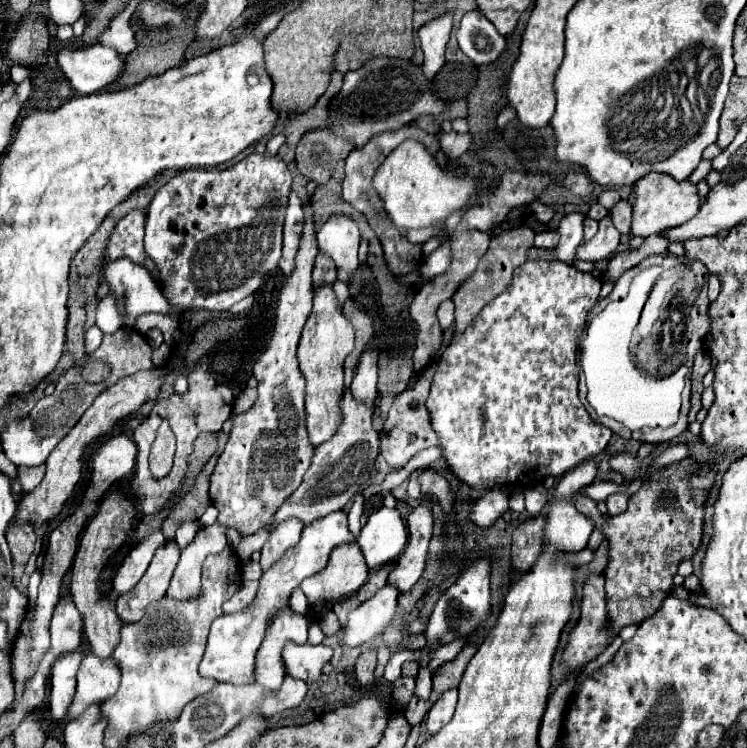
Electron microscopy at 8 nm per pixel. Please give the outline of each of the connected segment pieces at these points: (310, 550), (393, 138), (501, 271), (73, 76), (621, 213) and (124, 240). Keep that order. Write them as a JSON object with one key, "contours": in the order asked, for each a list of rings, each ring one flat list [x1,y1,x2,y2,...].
{"contours":[[[336,510,312,524,308,524,302,530,300,542,290,548,282,560,278,560,268,572,260,578,260,588,256,594,256,600,242,612,236,614,224,614,216,618,210,626,206,652,200,662,200,674,206,678,214,678,218,682,230,682,230,684,252,684,254,682,254,658,256,652,266,636,268,626,276,618,276,614,282,608,288,608,288,598,294,588,302,584,308,576,320,572,336,546,344,542,354,542,354,534,348,528,348,516,344,510]],[[404,126,396,132,384,132,382,136,374,136,372,140,368,140,362,148,354,148,348,158,346,158,346,178,344,178,344,184,342,184,342,198,352,204,356,210,360,210,362,214,386,214,384,212,384,206,380,204,380,198,376,196,376,192,372,192,372,176,376,172,376,168,384,162,384,156,388,156,388,152,392,152,392,148,396,148,400,142,404,142,406,138,416,138,420,140,422,144,426,144,430,148,430,152,434,156,438,156,440,164,446,164,446,156,444,152,440,150,438,146,438,140,434,134,428,134,424,130,420,130,418,126]],[[520,226,520,228,506,228,502,230,498,236,492,238,488,252,482,256,476,272,460,286,460,290,454,294,454,304,456,304,456,320,454,320,454,334,462,334,472,322,474,318,482,312,482,308,494,300,498,294,502,294,510,282,512,282,512,274,514,270,526,262,526,252,528,248,534,244,534,230,528,226]],[[100,44,68,46,58,52,58,66,80,94,92,94,116,80,122,70,122,58]],[[620,200,612,210,610,210,612,222,618,228,620,234,630,234,630,224,632,224,632,206,626,200]],[[132,210,116,224,116,228,110,236,110,242,108,242,108,254,106,256,112,260,126,256,138,264,148,266,152,276,156,278,156,268,144,256,144,246,142,246,144,216,146,216,146,210]]]}

